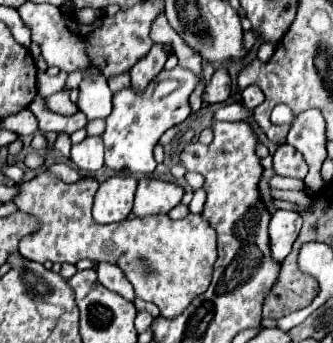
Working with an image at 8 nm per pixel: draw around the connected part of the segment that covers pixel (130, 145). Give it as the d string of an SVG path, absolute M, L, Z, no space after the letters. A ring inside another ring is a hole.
M176 67L172 71L162 71L144 93L134 93L132 89L122 89L114 95L114 109L106 119L106 133L102 135L106 147L106 165L114 171L132 173L152 173L156 161L152 157L154 145L164 131L182 123L190 115L188 97L200 83L200 77L190 69Z

